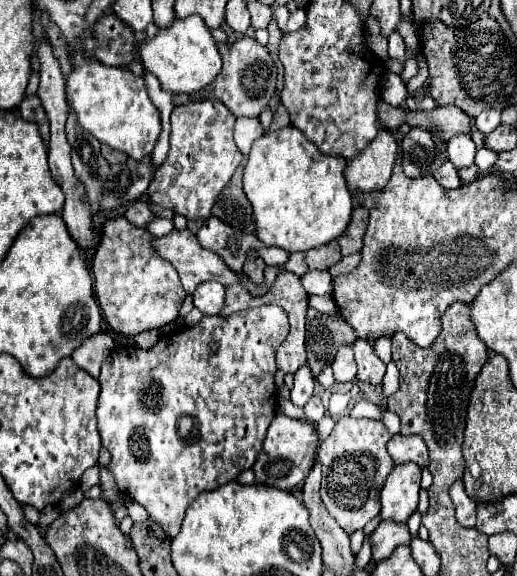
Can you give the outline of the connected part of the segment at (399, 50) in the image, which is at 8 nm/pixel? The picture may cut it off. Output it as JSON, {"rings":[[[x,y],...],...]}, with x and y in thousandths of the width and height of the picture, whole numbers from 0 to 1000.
{"rings":[[[762,50],[762,57],[750,64],[750,92],[754,92],[754,99],[758,102],[774,102],[781,109],[781,85],[785,85],[781,68],[778,68],[774,54]]]}

